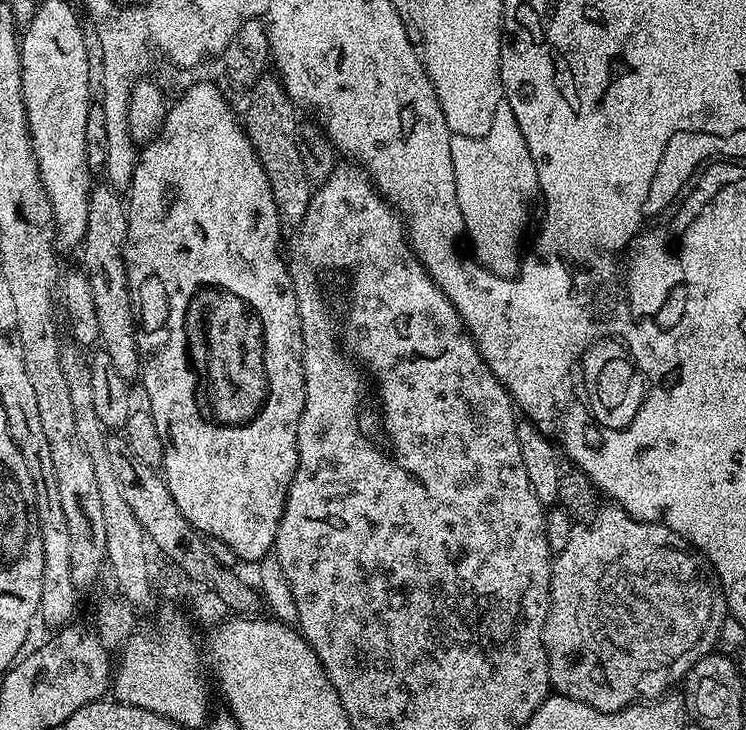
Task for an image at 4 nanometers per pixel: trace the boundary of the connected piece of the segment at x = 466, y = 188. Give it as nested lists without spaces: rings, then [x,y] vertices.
[[[503,99],[494,112],[494,123],[489,134],[474,139],[451,135],[449,141],[446,150],[451,154],[454,166],[456,201],[462,211],[465,235],[474,248],[473,257],[489,272],[494,272],[496,276],[504,279],[511,279],[519,273],[522,263],[520,248],[530,218],[530,200],[536,198],[539,191],[537,168],[525,136],[507,100]]]

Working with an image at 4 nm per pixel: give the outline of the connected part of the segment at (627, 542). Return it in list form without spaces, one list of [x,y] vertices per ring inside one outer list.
[[[615,506],[607,507],[601,507],[591,520],[577,523],[570,534],[570,542],[566,542],[566,550],[555,553],[548,591],[548,617],[544,623],[544,645],[548,655],[550,688],[555,695],[577,700],[599,712],[617,712],[631,704],[659,700],[669,691],[668,684],[679,685],[694,662],[715,649],[712,647],[716,640],[721,639],[722,622],[729,619],[729,614],[720,579],[712,571],[711,562],[700,551],[664,524],[635,520],[626,510]]]

